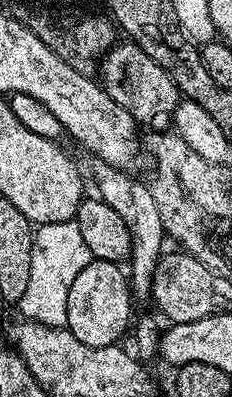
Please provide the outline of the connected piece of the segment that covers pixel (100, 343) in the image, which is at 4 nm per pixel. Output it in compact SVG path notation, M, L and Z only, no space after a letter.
M94 259L87 263L69 287L66 328L90 348L116 346L131 319L133 301L127 277L120 264Z

